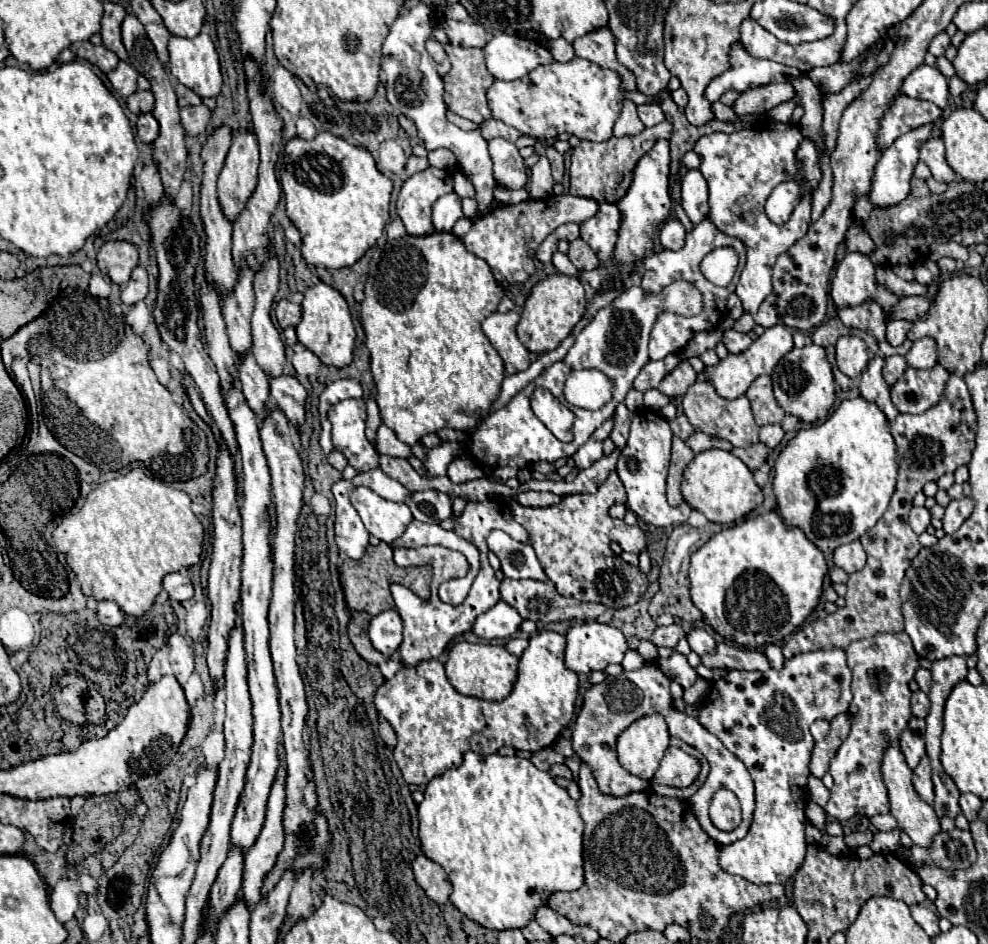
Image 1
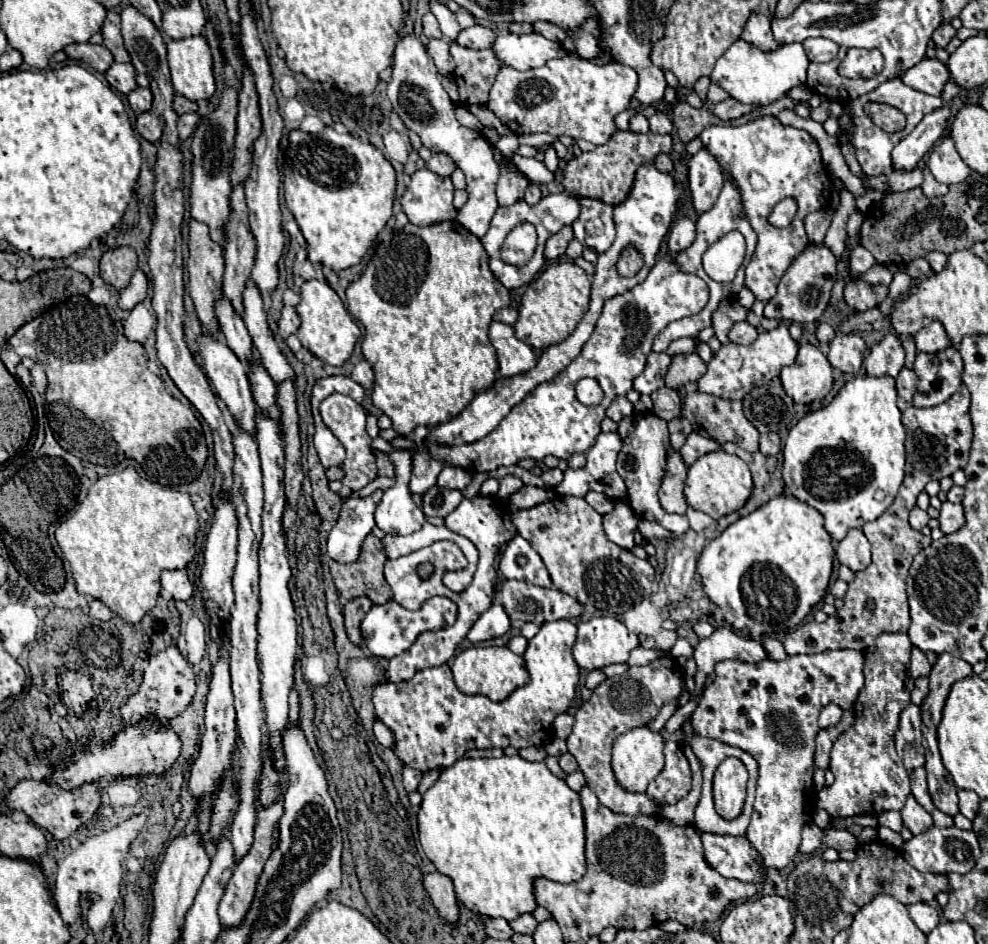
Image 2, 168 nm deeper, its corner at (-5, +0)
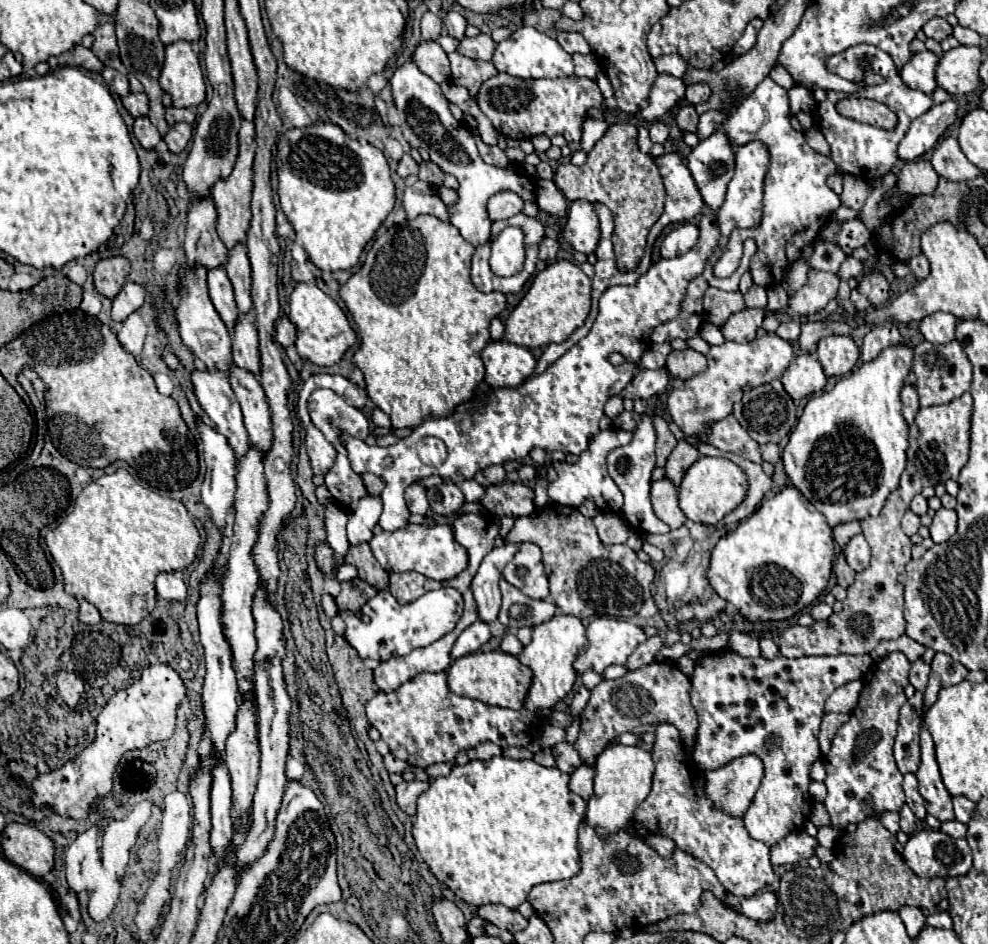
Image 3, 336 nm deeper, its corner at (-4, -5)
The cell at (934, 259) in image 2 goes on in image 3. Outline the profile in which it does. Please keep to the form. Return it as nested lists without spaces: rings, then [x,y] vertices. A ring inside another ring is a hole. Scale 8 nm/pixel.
[[[917,255],[917,257],[913,257],[907,265],[911,267],[911,273],[913,273],[919,281],[925,279],[925,277],[931,273],[931,265],[929,265],[929,261],[927,261],[925,255]]]

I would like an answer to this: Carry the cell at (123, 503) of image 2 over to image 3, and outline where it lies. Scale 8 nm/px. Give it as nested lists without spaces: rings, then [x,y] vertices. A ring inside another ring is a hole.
[[[117,469],[115,473],[89,483],[81,491],[73,511],[47,533],[45,543],[63,571],[65,591],[75,595],[79,601],[85,599],[93,603],[105,621],[129,627],[141,623],[155,609],[155,577],[163,571],[183,571],[193,563],[201,539],[193,517],[181,501],[154,491],[125,469]]]

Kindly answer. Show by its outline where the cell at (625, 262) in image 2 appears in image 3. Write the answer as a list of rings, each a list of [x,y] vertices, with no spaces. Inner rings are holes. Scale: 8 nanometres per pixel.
[[[631,123],[611,125],[587,155],[585,165],[575,167],[571,163],[561,163],[553,181],[569,201],[585,199],[591,203],[603,203],[611,209],[615,217],[613,249],[617,269],[621,273],[635,271],[645,253],[649,227],[661,217],[665,203],[665,187],[661,183],[659,169],[653,157],[639,149],[637,127]]]

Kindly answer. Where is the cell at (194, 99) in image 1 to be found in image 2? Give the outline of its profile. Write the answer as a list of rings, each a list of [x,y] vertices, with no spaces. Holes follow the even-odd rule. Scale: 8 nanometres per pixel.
[[[176,96],[176,98],[174,98],[174,112],[176,112],[176,114],[186,114],[186,112],[196,112],[196,110],[198,110],[196,102],[192,102],[192,100],[184,98],[184,96]]]

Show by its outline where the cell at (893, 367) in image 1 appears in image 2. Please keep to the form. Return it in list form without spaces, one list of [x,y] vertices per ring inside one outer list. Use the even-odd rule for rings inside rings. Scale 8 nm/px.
[[[902,368],[898,378],[896,378],[896,388],[898,388],[898,396],[904,400],[904,402],[912,402],[912,396],[916,392],[916,374],[908,368]]]

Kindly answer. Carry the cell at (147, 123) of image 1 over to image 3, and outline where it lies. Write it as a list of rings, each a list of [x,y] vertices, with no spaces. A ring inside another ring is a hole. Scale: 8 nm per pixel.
[[[137,117],[137,119],[135,119],[133,135],[135,135],[135,139],[141,143],[143,149],[153,149],[153,147],[161,141],[161,135],[159,135],[157,127],[155,127],[147,117]]]

